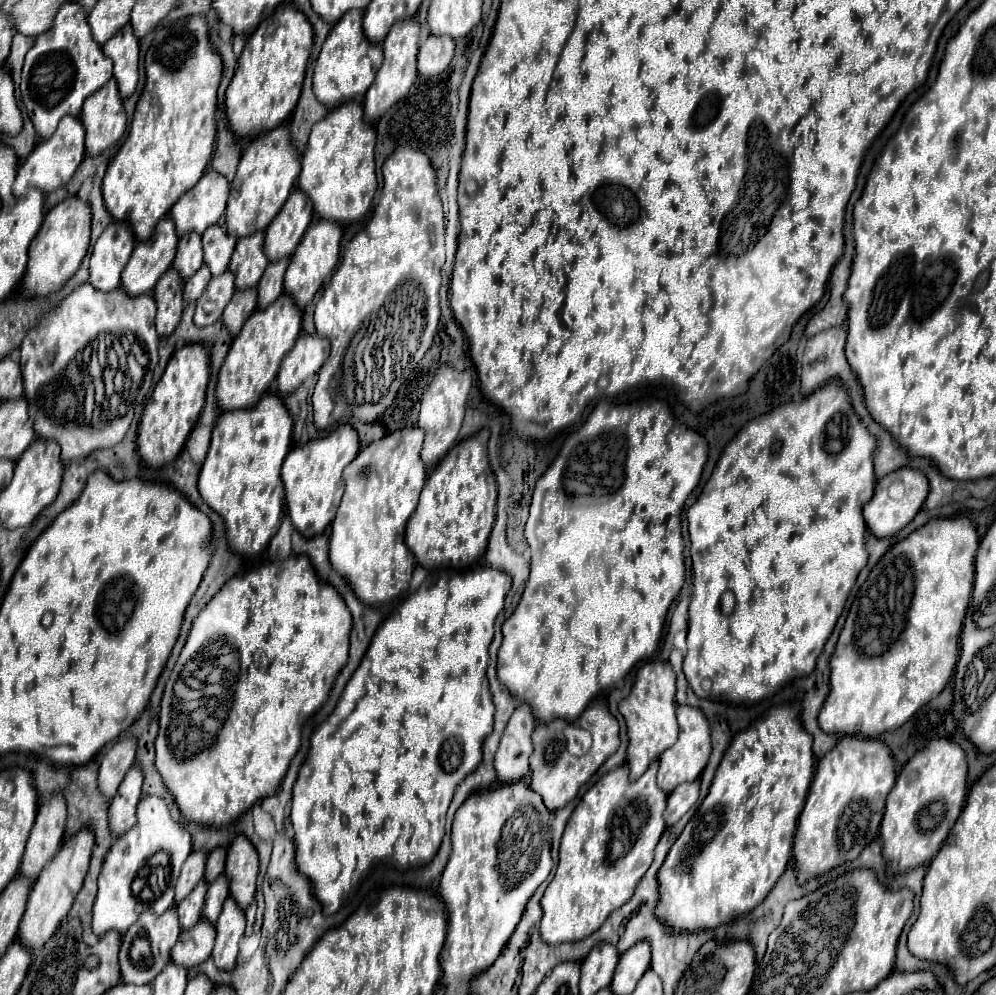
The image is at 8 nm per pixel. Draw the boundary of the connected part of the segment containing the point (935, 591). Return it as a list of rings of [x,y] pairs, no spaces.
[[[955,515],[955,517],[943,517],[943,519],[931,519],[929,523],[925,523],[923,527],[919,527],[917,531],[913,531],[909,537],[905,537],[903,541],[895,543],[881,559],[879,563],[873,567],[873,571],[869,573],[867,581],[861,585],[857,599],[851,605],[849,617],[845,621],[845,627],[839,635],[835,653],[831,657],[831,693],[829,699],[825,699],[823,711],[819,713],[819,727],[827,733],[841,733],[841,735],[859,735],[859,737],[879,737],[885,731],[893,731],[899,729],[903,723],[907,723],[911,719],[911,715],[921,709],[925,703],[929,703],[931,699],[935,699],[935,695],[939,695],[945,685],[949,683],[955,663],[959,659],[959,645],[961,645],[961,629],[963,629],[963,619],[969,607],[969,599],[971,599],[971,591],[973,591],[973,575],[975,575],[975,555],[977,555],[977,547],[979,547],[979,535],[975,525],[965,517],[965,515]]]

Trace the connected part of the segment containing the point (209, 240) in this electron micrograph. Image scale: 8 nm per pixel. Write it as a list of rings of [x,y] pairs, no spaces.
[[[221,225],[209,227],[203,233],[203,261],[213,275],[221,275],[231,259],[237,237],[227,235],[227,229]]]

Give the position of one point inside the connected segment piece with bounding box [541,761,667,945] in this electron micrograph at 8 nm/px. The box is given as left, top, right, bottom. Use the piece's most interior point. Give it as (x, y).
(608, 843)

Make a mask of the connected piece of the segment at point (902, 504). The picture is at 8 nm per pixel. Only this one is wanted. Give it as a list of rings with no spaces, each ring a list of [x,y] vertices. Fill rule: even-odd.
[[[901,467],[899,471],[893,471],[889,475],[885,475],[883,479],[877,481],[877,487],[875,487],[875,495],[871,499],[871,503],[867,503],[867,507],[863,509],[863,515],[865,515],[865,523],[869,527],[869,531],[883,539],[883,537],[891,537],[895,533],[899,533],[907,523],[913,521],[913,517],[919,513],[923,501],[927,499],[927,493],[929,493],[929,481],[925,477],[923,471],[919,469],[911,469],[911,467]],[[899,481],[903,485],[903,495],[901,497],[891,497],[889,495],[889,487],[891,483]]]

